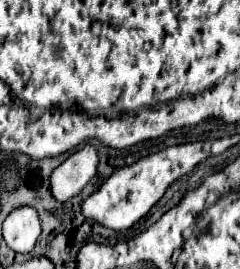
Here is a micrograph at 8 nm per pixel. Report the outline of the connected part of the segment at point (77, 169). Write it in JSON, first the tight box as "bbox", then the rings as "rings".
{"bbox":[50,145,98,203],"rings":[[[86,145],[72,153],[50,177],[50,193],[58,203],[66,203],[70,197],[78,195],[86,183],[96,175],[98,151]]]}

